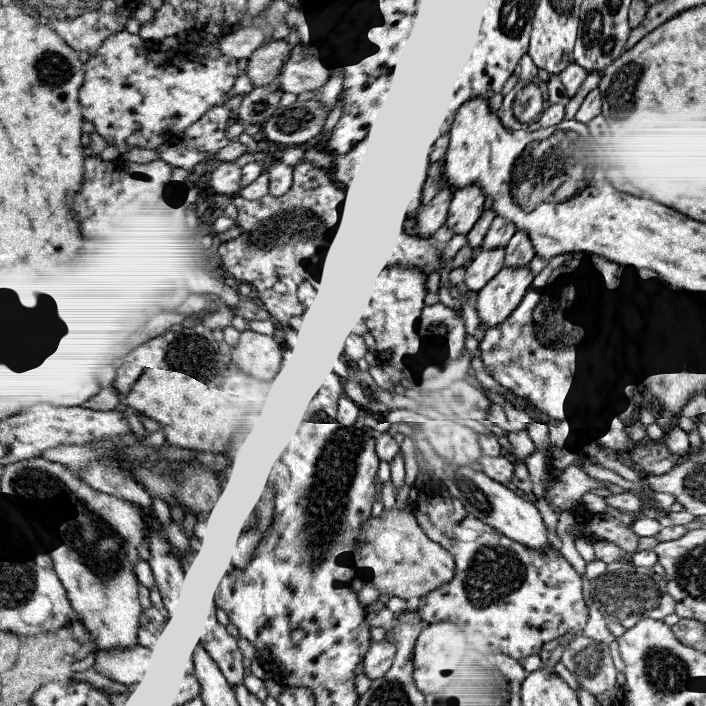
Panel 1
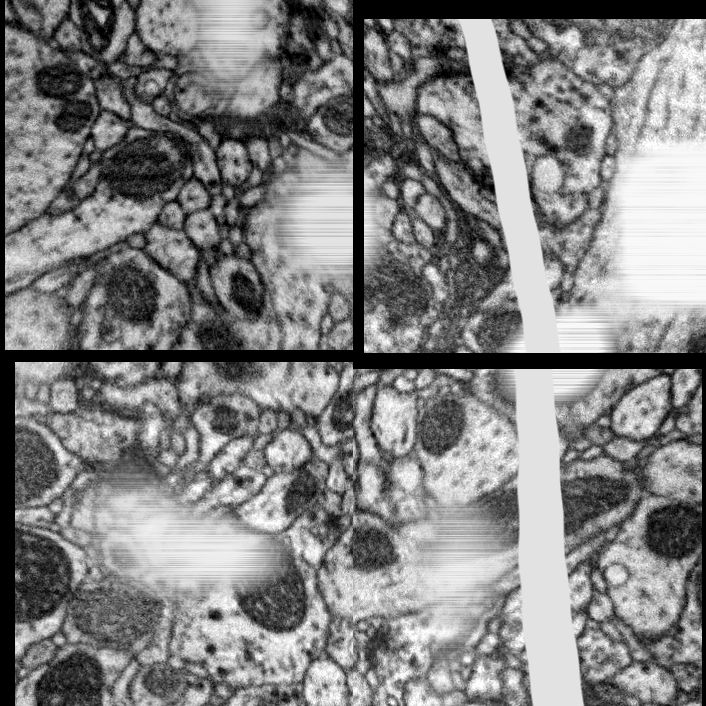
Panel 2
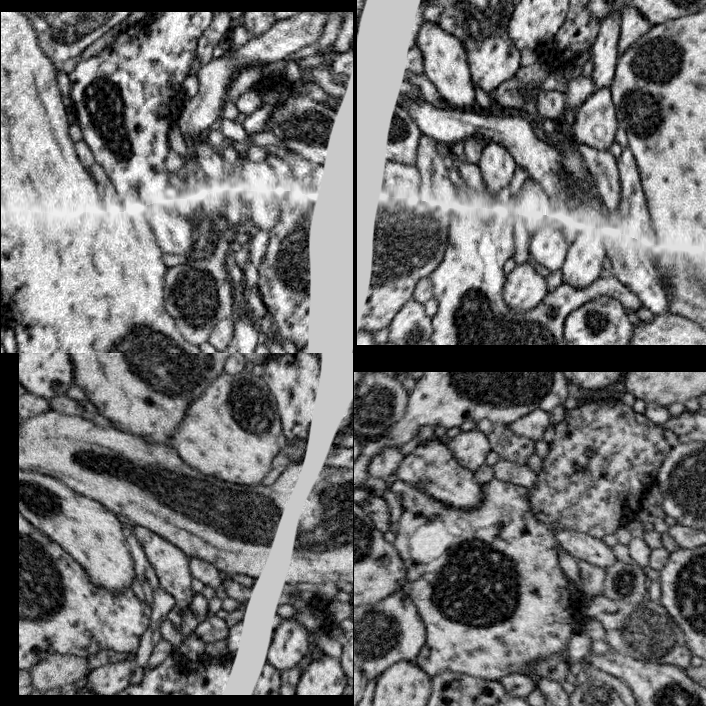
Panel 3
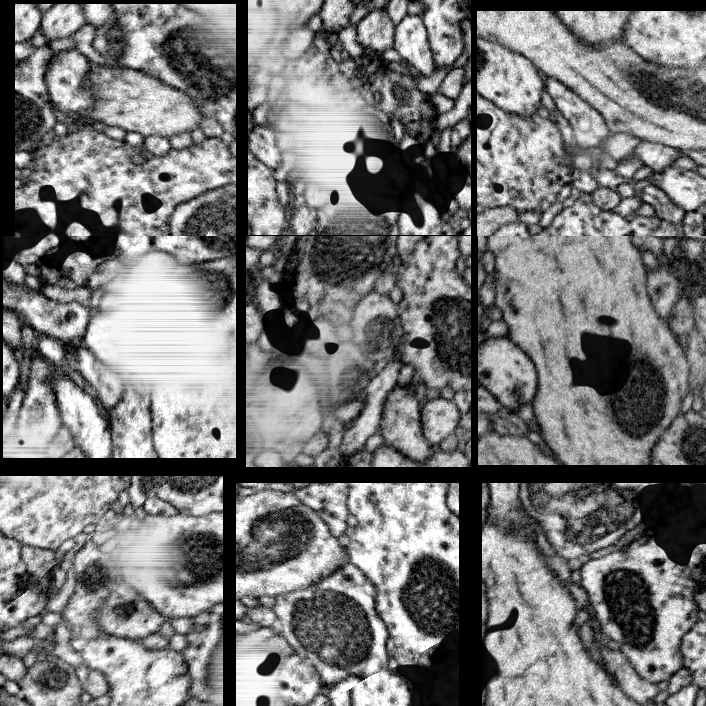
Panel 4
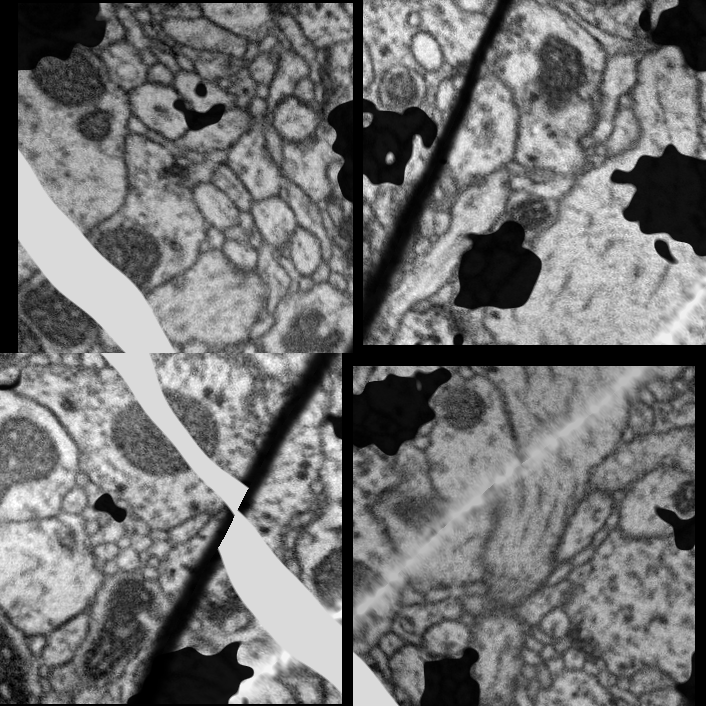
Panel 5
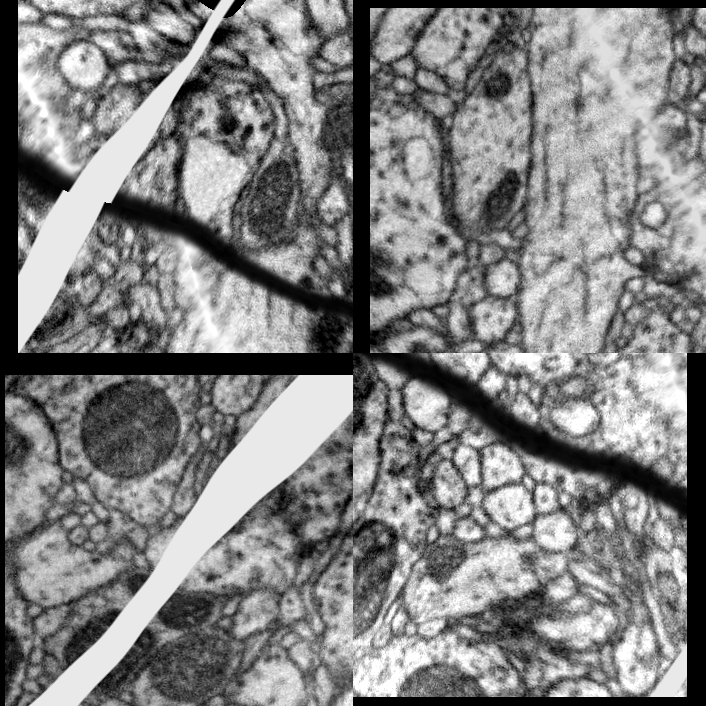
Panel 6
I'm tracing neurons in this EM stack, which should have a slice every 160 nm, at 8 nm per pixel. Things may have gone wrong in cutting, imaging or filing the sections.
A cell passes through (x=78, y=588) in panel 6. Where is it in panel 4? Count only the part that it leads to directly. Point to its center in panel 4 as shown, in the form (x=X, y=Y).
(x=193, y=562)

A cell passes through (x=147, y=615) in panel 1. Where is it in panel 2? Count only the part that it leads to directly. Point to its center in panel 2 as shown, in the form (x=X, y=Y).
(x=600, y=657)

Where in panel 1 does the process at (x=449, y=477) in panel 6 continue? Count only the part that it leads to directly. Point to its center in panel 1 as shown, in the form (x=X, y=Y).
(x=498, y=299)

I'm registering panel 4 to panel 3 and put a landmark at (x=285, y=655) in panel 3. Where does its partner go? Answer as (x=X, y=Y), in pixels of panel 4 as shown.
(x=692, y=210)

